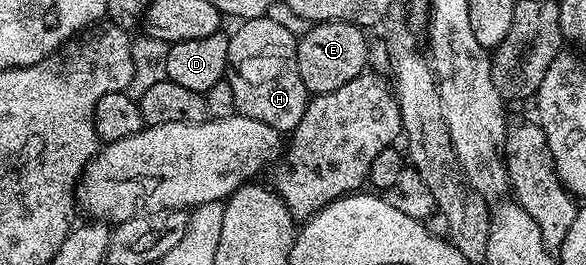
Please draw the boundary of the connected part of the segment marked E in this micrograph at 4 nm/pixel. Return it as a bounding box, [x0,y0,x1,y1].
[296,21,371,94]

